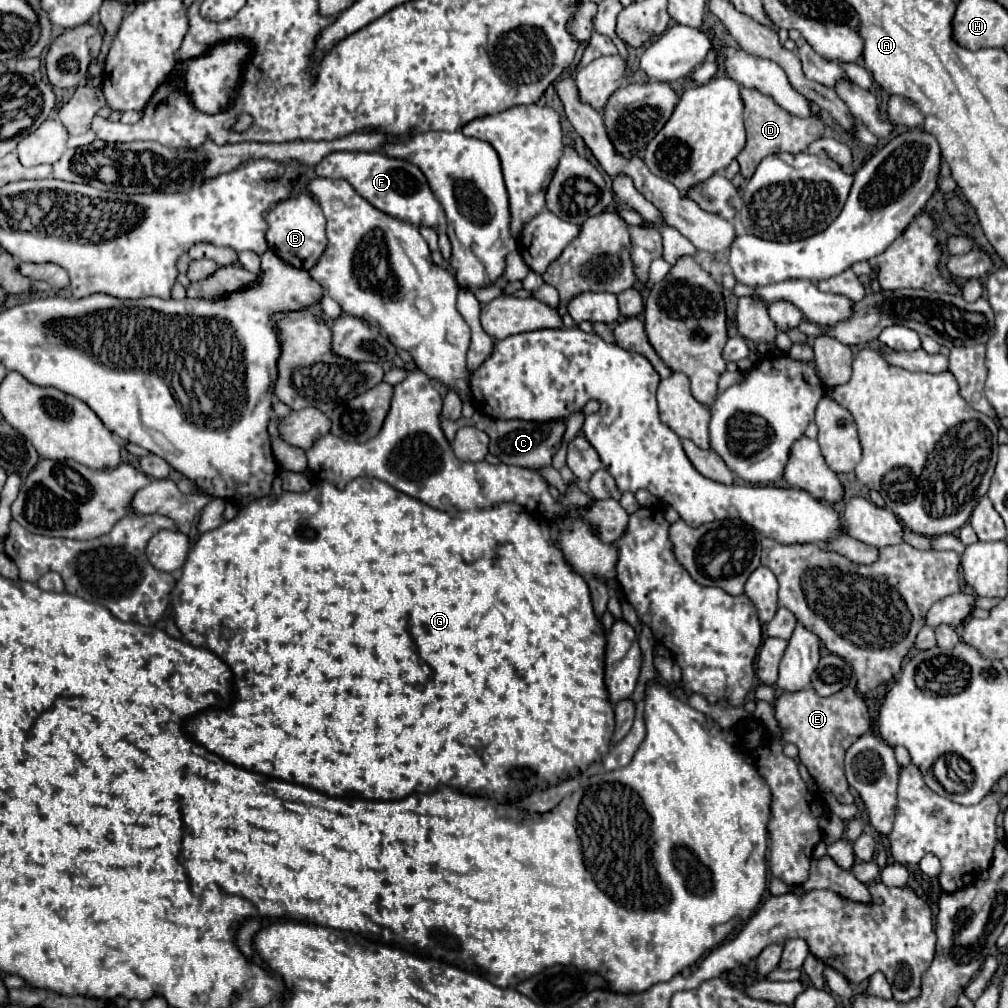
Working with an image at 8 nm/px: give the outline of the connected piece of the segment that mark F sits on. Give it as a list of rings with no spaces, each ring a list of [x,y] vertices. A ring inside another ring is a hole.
[[[332,152],[328,154],[316,168],[316,176],[324,178],[344,178],[352,184],[352,188],[368,200],[374,208],[410,222],[414,226],[426,224],[430,228],[444,228],[446,216],[440,202],[434,198],[426,176],[418,166],[408,160],[390,158],[382,152]]]

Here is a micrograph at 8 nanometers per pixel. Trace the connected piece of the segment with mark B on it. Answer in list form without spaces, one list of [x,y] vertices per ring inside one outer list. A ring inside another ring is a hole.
[[[306,192],[290,196],[290,198],[278,202],[276,206],[272,206],[272,210],[266,214],[266,224],[268,224],[268,232],[266,232],[268,246],[282,260],[292,264],[294,268],[310,270],[314,266],[314,262],[322,256],[322,252],[324,252],[324,248],[328,244],[328,238],[326,238],[326,218],[322,214],[322,208]]]

